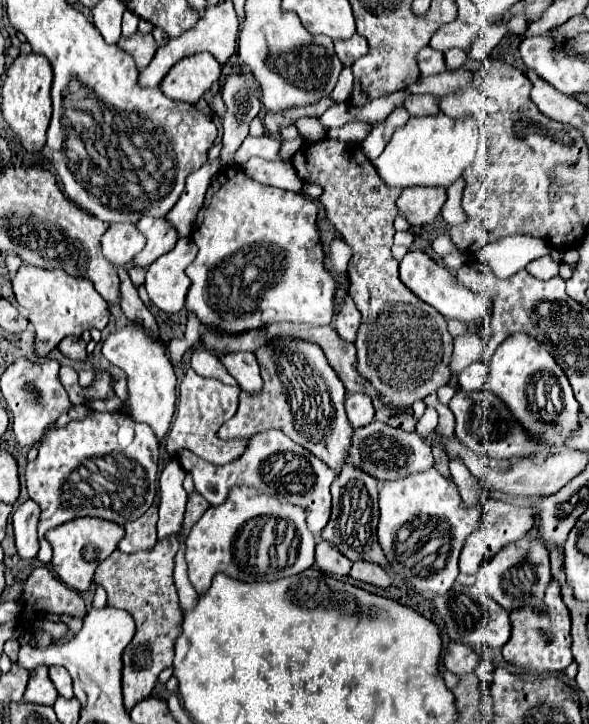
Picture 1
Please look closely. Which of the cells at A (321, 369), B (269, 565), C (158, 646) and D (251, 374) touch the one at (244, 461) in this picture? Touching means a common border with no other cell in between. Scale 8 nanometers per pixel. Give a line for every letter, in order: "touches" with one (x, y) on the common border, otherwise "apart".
A: touches (298, 444)
B: touches (275, 499)
C: touches (203, 496)
D: apart

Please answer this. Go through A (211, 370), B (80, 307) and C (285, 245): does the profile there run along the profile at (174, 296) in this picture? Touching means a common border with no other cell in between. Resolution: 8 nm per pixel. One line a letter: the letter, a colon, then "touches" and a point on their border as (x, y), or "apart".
A: apart
B: apart
C: touches (187, 266)

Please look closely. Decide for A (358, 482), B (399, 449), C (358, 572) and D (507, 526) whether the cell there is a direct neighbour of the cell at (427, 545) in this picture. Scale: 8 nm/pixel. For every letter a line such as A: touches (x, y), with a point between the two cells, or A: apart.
A: touches (377, 524)
B: touches (406, 476)
C: touches (389, 572)
D: touches (469, 536)

